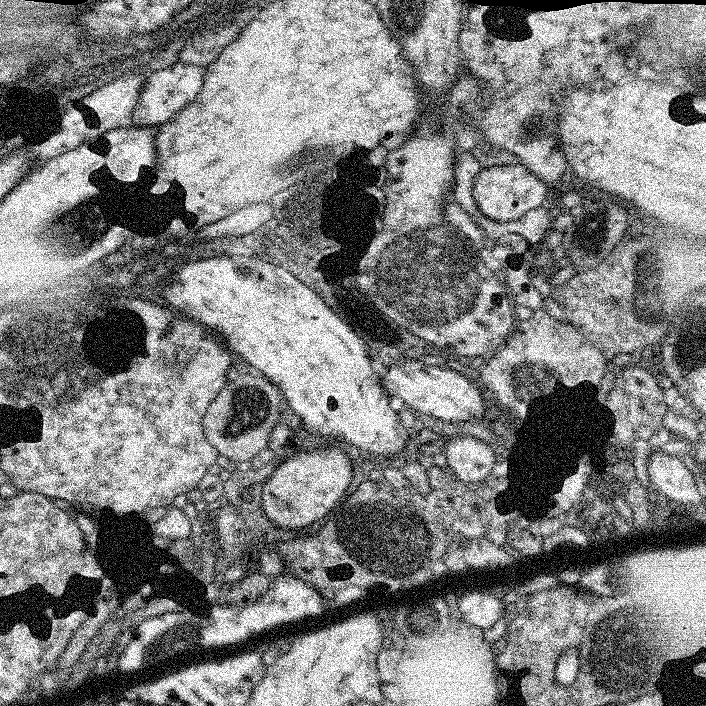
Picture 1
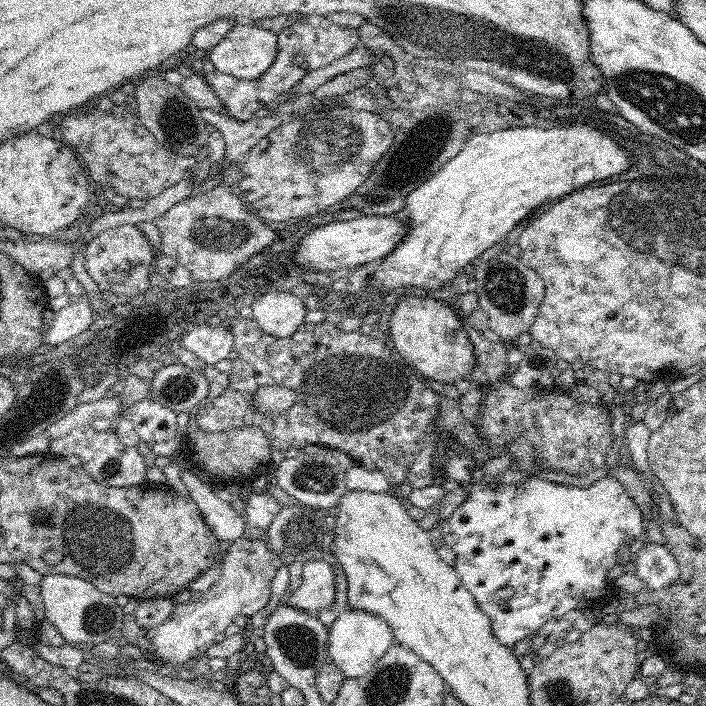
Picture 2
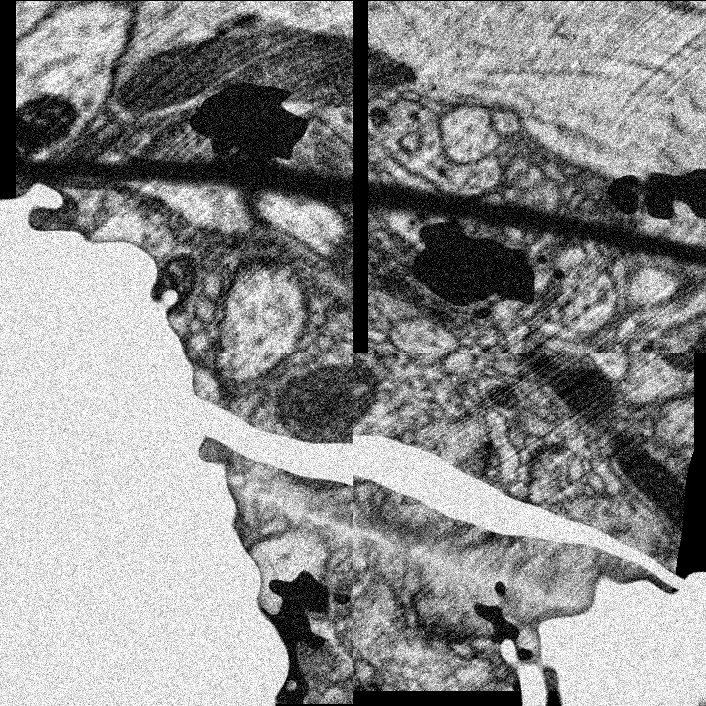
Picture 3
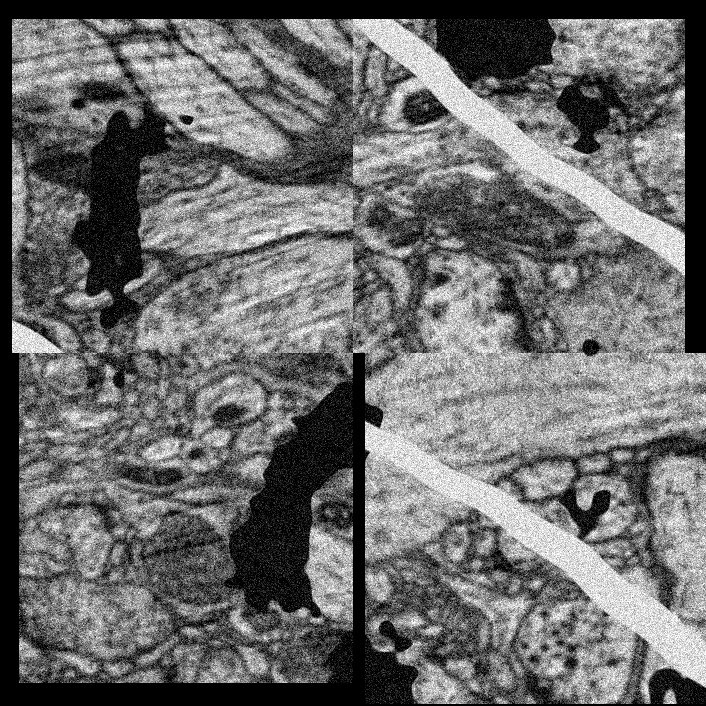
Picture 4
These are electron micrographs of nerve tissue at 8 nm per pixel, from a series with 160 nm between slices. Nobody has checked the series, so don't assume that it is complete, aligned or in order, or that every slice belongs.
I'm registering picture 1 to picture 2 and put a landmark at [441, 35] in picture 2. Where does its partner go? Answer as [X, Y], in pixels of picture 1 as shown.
[316, 162]

